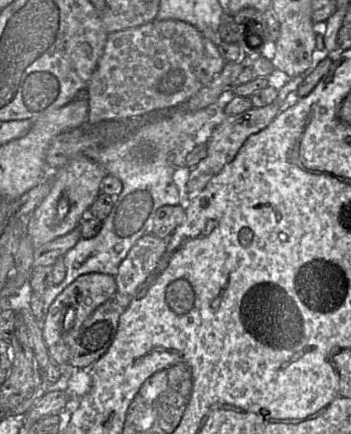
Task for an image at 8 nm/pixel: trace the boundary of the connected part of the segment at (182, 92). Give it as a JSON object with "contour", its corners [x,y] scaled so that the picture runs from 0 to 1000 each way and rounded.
{"contour":[[[439,44],[393,62],[311,76],[245,200],[254,214],[251,288],[499,251],[593,196],[632,164],[641,145],[610,99],[581,88],[553,60],[513,46]]]}

